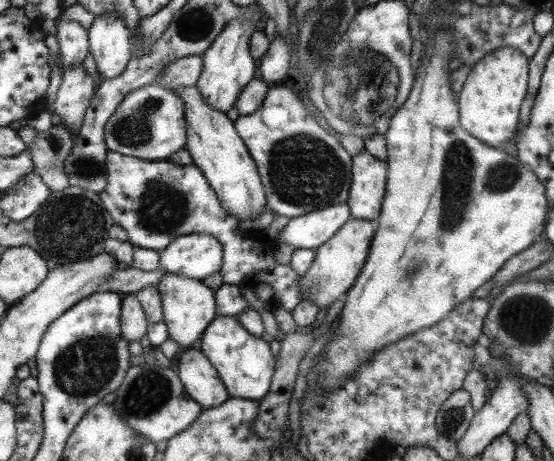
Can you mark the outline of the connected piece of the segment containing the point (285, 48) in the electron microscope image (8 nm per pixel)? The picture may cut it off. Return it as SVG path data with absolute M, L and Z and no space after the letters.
M281 36L270 43L266 54L260 59L259 78L264 82L274 84L281 81L290 70L291 49Z

